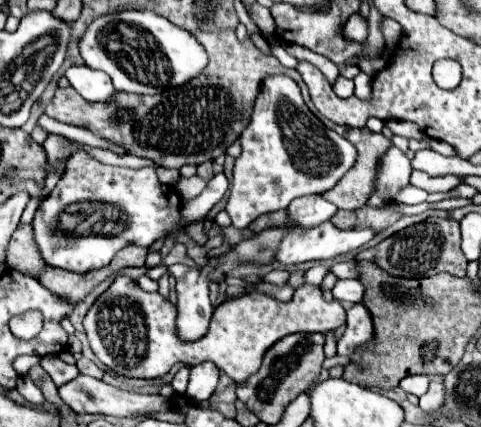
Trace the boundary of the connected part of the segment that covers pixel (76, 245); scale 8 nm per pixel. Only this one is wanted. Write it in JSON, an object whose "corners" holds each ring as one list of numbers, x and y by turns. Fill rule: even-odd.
{"corners":[[78,151,68,159,68,169,54,187,54,191,48,195,48,199,40,203,32,221,32,229,34,241,46,265,82,273,108,265,116,255,116,251,120,251,130,243,150,247,160,237,180,231,178,221,180,221,180,197,174,189,164,187,158,181,156,171,152,167,144,167,138,171,126,167,112,167,96,161,86,151],[80,201,98,201,110,205,114,209,112,231,88,237,68,237,66,233,56,233,54,227,60,213,70,203]]}

